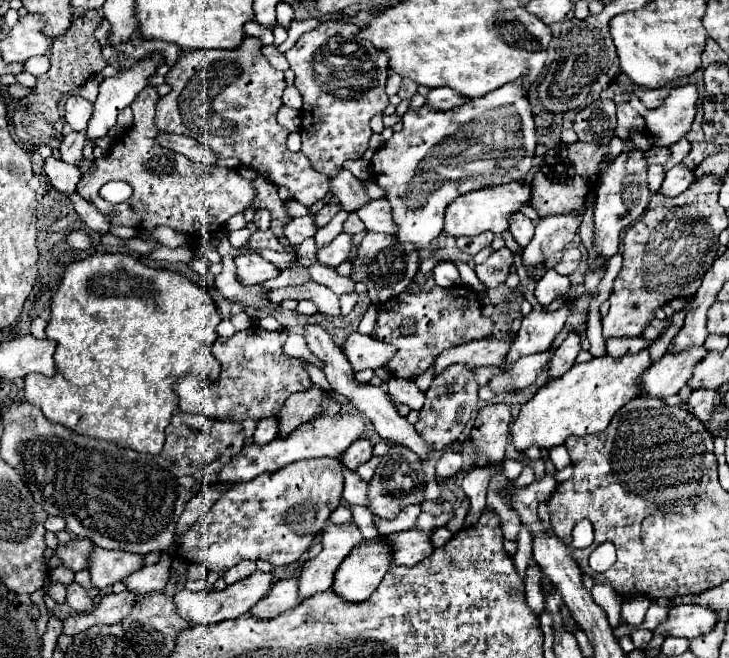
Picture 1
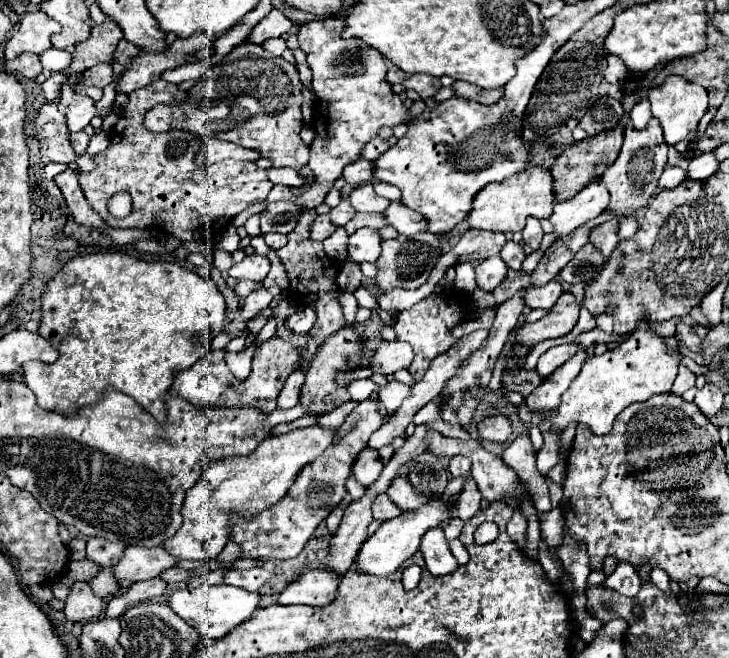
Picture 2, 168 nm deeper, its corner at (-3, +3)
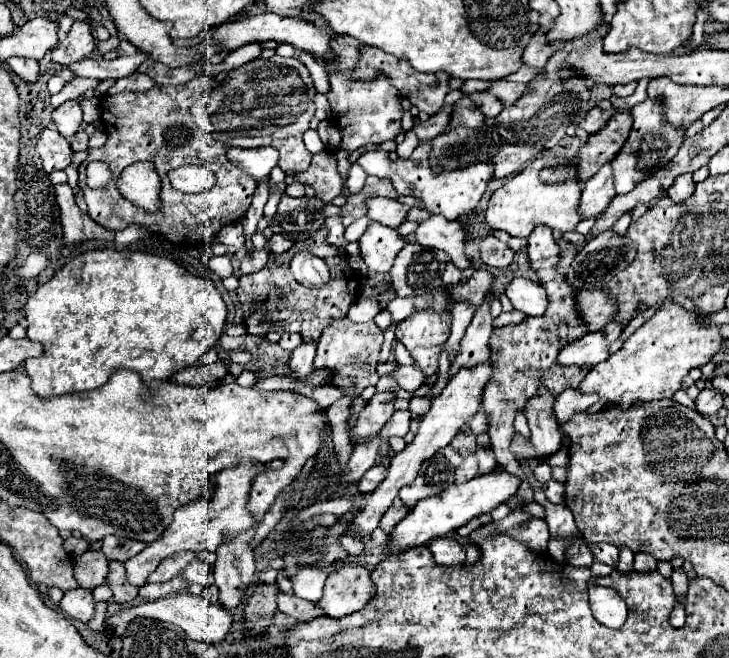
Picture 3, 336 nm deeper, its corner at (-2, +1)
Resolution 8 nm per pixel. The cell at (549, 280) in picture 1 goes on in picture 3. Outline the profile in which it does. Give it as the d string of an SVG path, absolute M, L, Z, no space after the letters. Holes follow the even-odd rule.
M512 279L512 283L506 287L506 295L512 307L524 315L542 315L548 305L544 287L530 279Z

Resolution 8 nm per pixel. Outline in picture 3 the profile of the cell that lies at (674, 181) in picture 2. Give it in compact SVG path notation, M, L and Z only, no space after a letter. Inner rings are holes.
M680 175L680 179L676 179L674 185L668 189L668 197L672 201L684 201L694 193L694 187L696 187L696 183L694 183L692 175Z

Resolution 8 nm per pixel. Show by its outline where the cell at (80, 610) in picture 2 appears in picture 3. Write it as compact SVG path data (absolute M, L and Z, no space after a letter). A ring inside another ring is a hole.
M72 589L72 591L66 591L64 597L60 599L58 607L70 615L72 619L76 621L82 621L82 623L88 623L92 617L94 617L94 599L92 599L92 591L88 589Z

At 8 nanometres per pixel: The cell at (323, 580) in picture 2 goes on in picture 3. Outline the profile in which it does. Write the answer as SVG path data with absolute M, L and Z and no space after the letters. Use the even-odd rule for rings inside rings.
M346 565L332 571L324 585L324 597L316 603L330 617L346 617L360 611L376 595L370 571L362 565Z

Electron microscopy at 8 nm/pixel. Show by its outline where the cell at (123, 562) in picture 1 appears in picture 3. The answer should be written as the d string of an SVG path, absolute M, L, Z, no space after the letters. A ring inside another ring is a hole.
M178 553L178 555L172 555L172 557L166 557L158 567L156 571L148 577L148 583L160 583L160 581L170 581L178 575L182 575L184 567L196 559L194 553Z

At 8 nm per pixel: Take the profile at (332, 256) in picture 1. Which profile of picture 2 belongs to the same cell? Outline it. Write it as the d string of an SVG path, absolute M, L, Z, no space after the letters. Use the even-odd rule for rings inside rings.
M363 227L357 233L349 235L347 253L349 253L349 259L355 261L355 263L361 263L361 261L373 263L381 253L381 237L379 237L379 233L375 229Z

